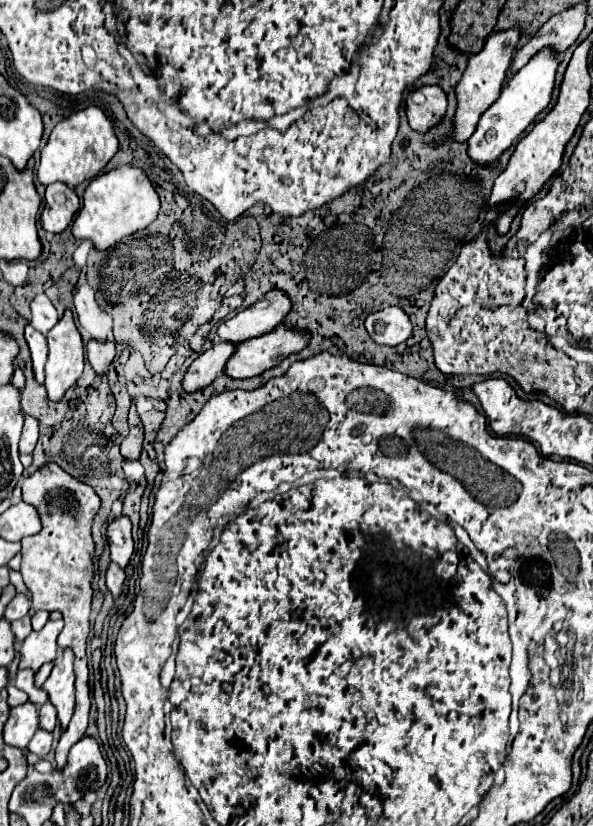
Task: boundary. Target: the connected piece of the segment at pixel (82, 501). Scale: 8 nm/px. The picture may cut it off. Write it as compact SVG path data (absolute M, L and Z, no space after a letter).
M46 463L36 473L26 477L22 485L22 499L38 509L42 531L22 539L22 567L20 573L28 591L32 593L34 609L60 611L64 615L64 629L58 635L58 645L72 647L76 653L76 709L68 729L62 733L56 747L56 765L64 769L70 747L80 741L88 727L90 713L90 687L88 687L88 657L86 641L90 633L90 605L92 605L92 579L94 579L94 539L92 523L100 509L100 497L92 487L80 483L56 463Z

